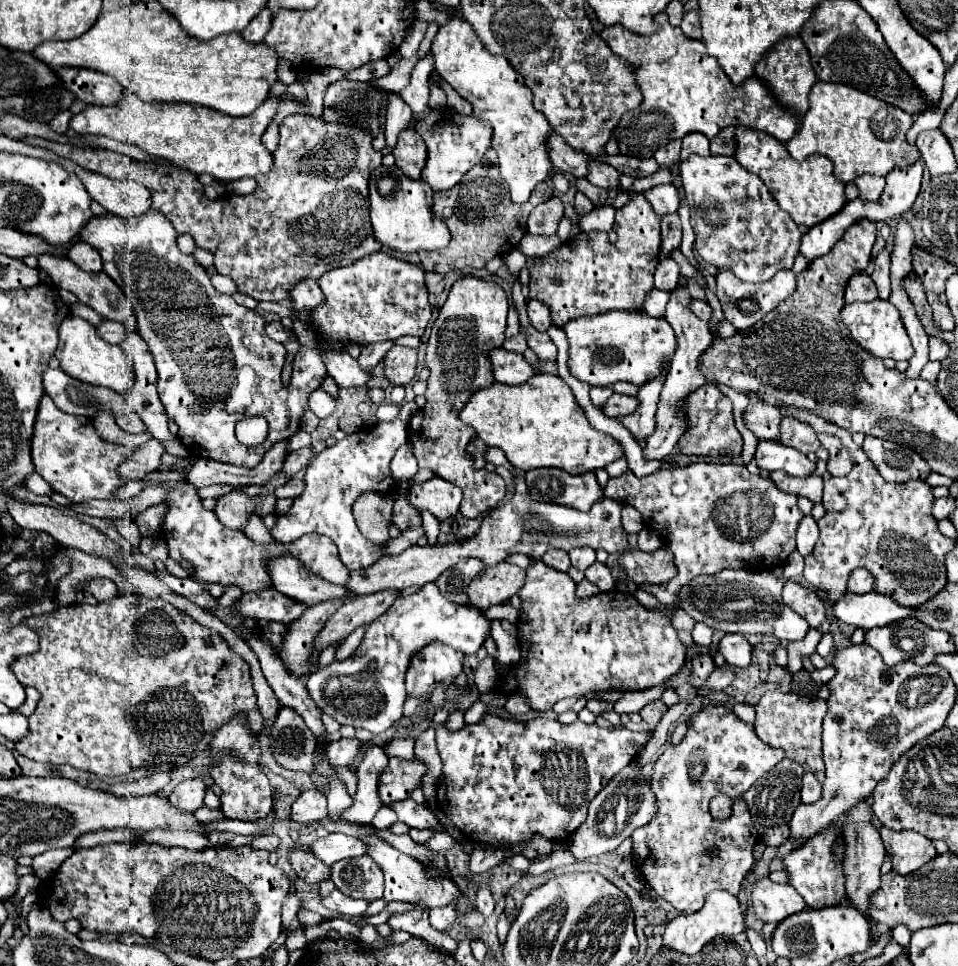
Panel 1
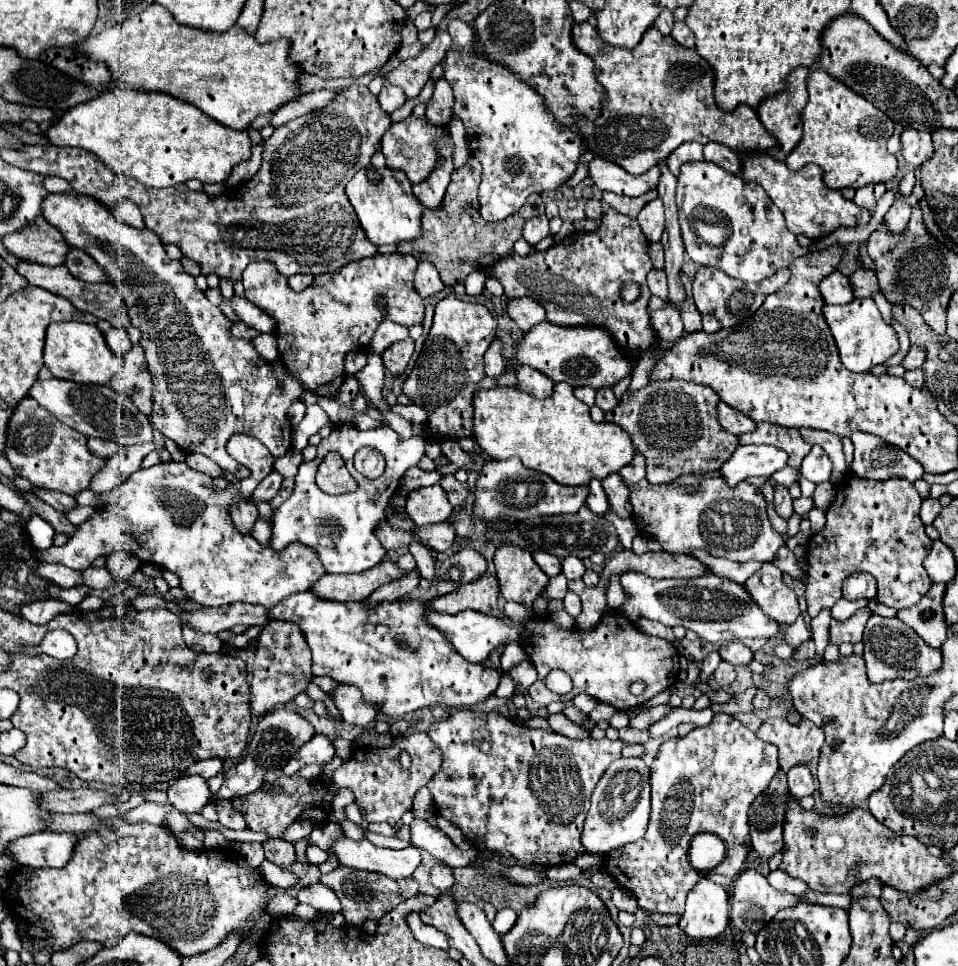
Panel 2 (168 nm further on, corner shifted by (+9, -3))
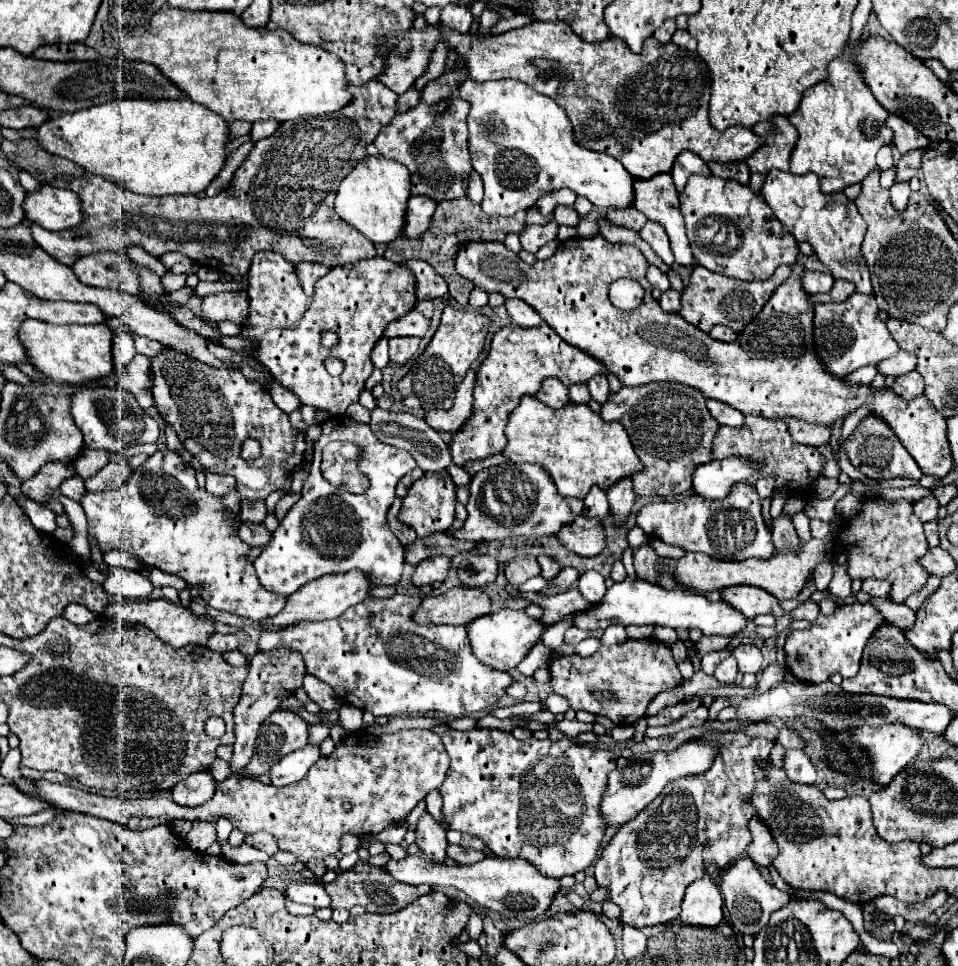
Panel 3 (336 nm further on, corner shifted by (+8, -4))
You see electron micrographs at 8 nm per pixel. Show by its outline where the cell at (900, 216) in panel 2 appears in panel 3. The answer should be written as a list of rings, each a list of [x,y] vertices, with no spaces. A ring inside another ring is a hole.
[[[894,182],[894,184],[892,184],[892,188],[890,188],[890,198],[892,198],[894,208],[904,210],[906,204],[908,204],[908,196],[910,196],[910,186],[908,186],[908,182]]]

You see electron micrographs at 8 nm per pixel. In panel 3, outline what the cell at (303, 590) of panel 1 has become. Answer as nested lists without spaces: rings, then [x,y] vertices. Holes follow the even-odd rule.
[[[396,594],[392,598],[366,598],[362,604],[356,604],[354,608],[348,608],[340,618],[334,618],[334,620],[324,620],[324,622],[302,622],[302,624],[296,624],[296,626],[290,626],[290,628],[284,628],[280,632],[266,632],[262,630],[260,632],[260,640],[258,640],[258,646],[260,650],[276,650],[276,648],[288,648],[288,650],[294,650],[294,652],[300,652],[302,658],[304,658],[304,664],[306,664],[306,672],[316,676],[318,680],[326,682],[334,692],[336,696],[344,702],[344,704],[350,704],[350,706],[356,706],[364,712],[372,712],[374,716],[394,716],[394,714],[420,714],[420,712],[444,712],[448,716],[456,716],[456,718],[462,718],[462,716],[470,716],[474,712],[480,712],[480,710],[486,710],[486,708],[492,708],[504,694],[506,694],[506,688],[514,684],[512,676],[508,672],[500,672],[500,670],[494,670],[486,664],[482,664],[472,652],[470,652],[470,640],[468,640],[468,632],[464,626],[418,626],[414,620],[412,620],[412,612],[418,608],[420,604],[420,598],[418,596],[404,596],[404,594]]]

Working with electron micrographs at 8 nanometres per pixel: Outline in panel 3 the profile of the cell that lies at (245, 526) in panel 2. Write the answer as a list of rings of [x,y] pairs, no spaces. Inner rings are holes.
[[[240,524],[238,536],[250,546],[250,548],[264,548],[270,542],[270,532],[264,528],[264,524]]]

